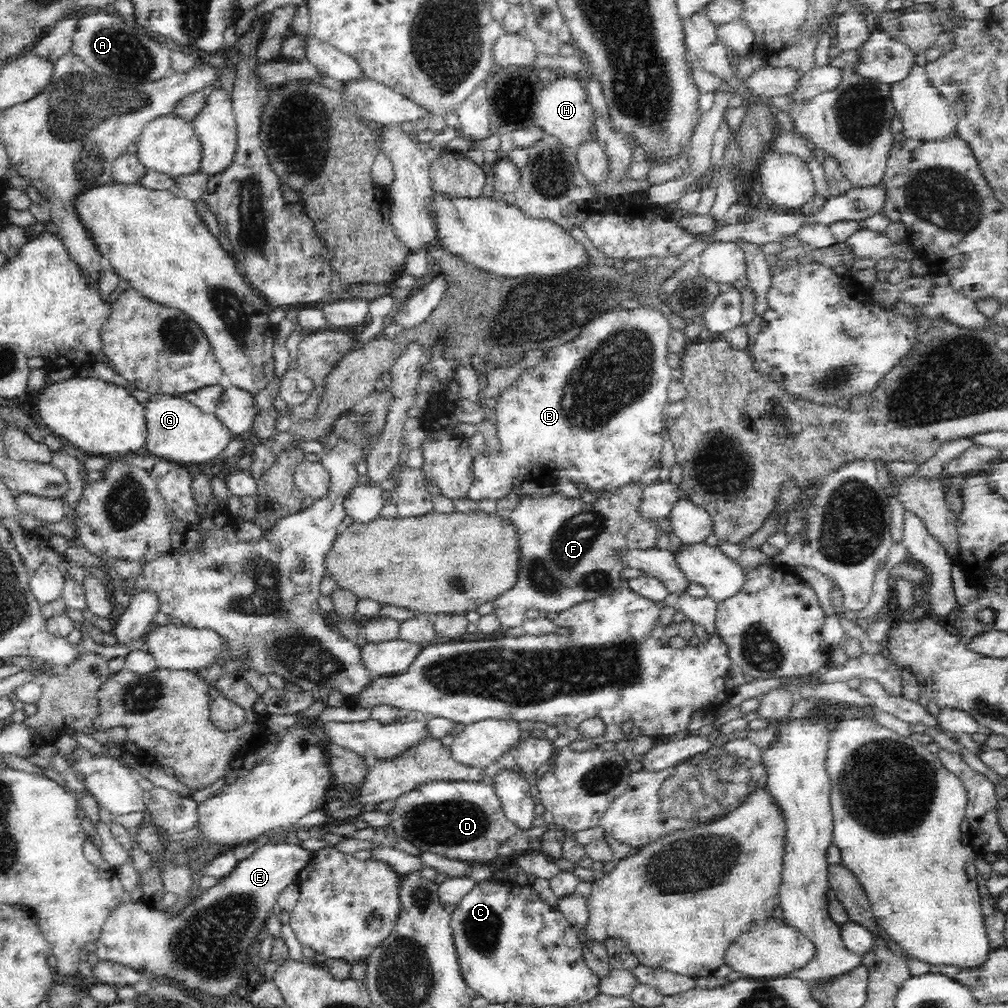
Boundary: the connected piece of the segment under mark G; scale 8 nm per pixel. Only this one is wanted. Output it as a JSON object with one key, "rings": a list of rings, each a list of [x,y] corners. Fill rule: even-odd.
{"rings":[[[154,395],[144,405],[148,438],[146,449],[150,453],[186,464],[202,464],[218,458],[235,436],[222,424],[214,414],[200,412],[190,401],[178,396]]]}

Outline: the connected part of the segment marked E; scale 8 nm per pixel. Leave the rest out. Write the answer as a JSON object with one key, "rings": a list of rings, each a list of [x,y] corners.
{"rings":[[[268,842],[249,858],[240,860],[238,868],[230,876],[196,896],[177,914],[150,908],[140,900],[124,900],[112,911],[105,922],[102,935],[95,944],[99,960],[134,967],[150,973],[152,978],[162,977],[180,982],[190,993],[202,992],[221,998],[236,990],[244,974],[248,952],[256,936],[265,933],[268,916],[282,890],[296,881],[298,874],[313,860],[314,852],[298,843]]]}

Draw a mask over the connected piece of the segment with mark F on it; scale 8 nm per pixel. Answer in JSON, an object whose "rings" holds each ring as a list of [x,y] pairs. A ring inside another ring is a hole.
{"rings":[[[641,482],[628,483],[615,491],[605,491],[592,504],[586,504],[578,498],[567,498],[556,491],[550,496],[520,493],[520,500],[510,519],[517,528],[521,544],[521,568],[512,590],[494,602],[494,612],[500,619],[499,629],[505,632],[508,628],[522,626],[524,612],[529,608],[560,614],[579,603],[608,597],[616,588],[623,586],[625,582],[622,580],[622,572],[629,566],[621,557],[626,552],[657,548],[658,538],[663,532],[660,520],[642,515],[643,487]]]}

